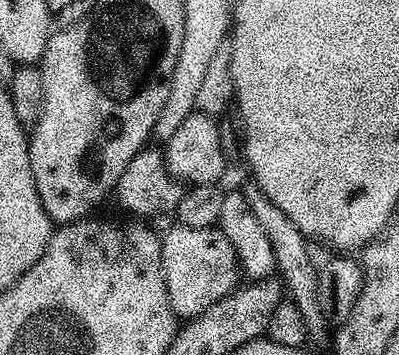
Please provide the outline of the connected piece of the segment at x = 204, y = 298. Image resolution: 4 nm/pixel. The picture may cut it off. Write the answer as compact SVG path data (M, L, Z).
M178 224L161 237L162 273L175 317L193 318L220 302L239 287L238 255L228 238L217 227L193 228Z

